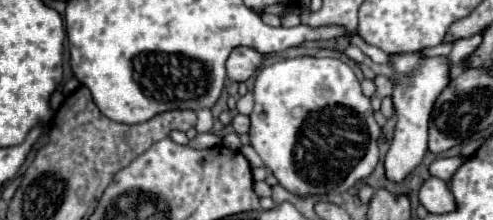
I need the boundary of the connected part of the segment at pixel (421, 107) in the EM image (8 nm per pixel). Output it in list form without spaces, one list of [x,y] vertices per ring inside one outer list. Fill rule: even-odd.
[[[399,53],[389,55],[389,63],[395,71],[393,87],[393,105],[397,115],[397,127],[391,141],[391,147],[385,155],[385,171],[393,181],[403,181],[423,159],[427,151],[427,121],[439,93],[449,85],[451,63],[445,55],[441,57],[423,57],[421,53]]]

